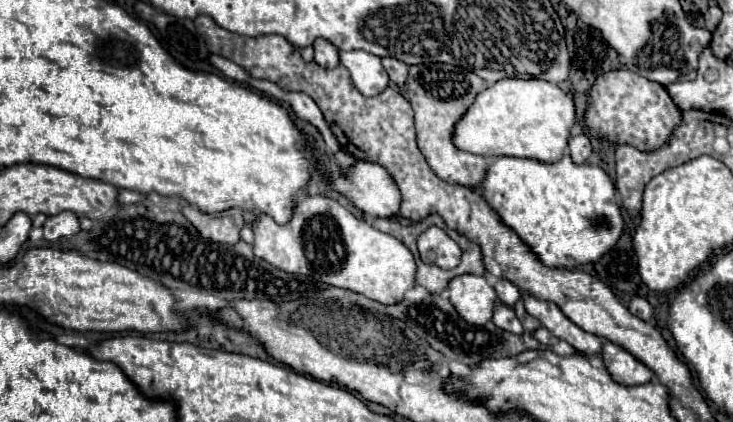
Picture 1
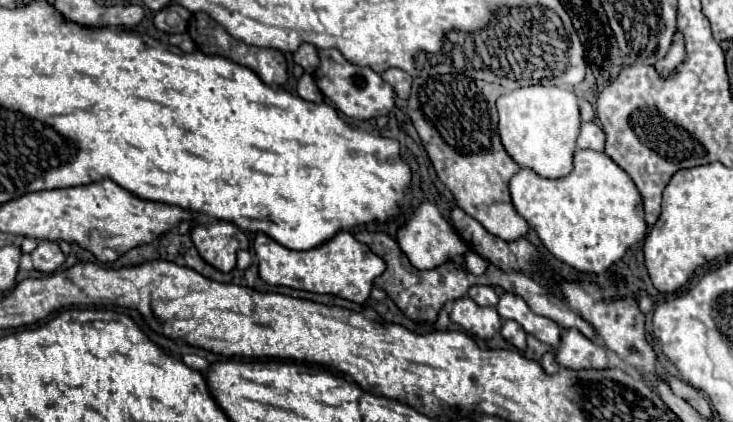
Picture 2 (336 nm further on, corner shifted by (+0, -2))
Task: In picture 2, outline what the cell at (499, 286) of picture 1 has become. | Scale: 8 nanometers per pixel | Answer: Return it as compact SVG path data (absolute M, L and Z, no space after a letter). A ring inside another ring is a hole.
M476 285L468 291L468 299L474 299L480 307L494 307L498 303L498 295L490 285Z

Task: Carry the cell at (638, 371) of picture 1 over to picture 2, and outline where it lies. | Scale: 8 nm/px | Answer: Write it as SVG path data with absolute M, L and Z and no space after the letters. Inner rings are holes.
M568 329L562 333L562 343L556 347L554 357L568 369L606 369L608 355L598 343L586 339L580 331Z

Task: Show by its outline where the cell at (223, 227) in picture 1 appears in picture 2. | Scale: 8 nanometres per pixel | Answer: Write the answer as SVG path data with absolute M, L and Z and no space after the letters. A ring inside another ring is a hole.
M226 221L198 223L190 233L198 253L206 263L216 267L222 273L228 273L236 267L236 251L249 250L250 241L245 233Z

